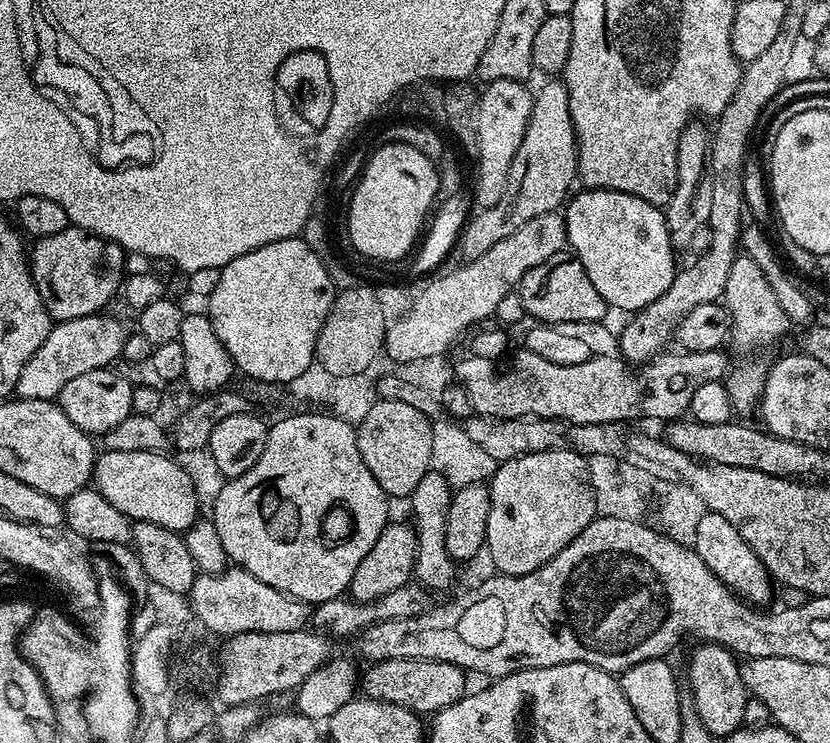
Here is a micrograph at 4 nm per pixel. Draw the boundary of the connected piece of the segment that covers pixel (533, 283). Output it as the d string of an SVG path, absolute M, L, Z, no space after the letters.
M561 254L542 262L542 266L534 266L520 279L518 294L522 298L525 313L536 322L557 324L558 322L594 322L603 321L604 315L610 312L610 305L594 290L594 282L590 282L590 274L577 260L575 255Z

